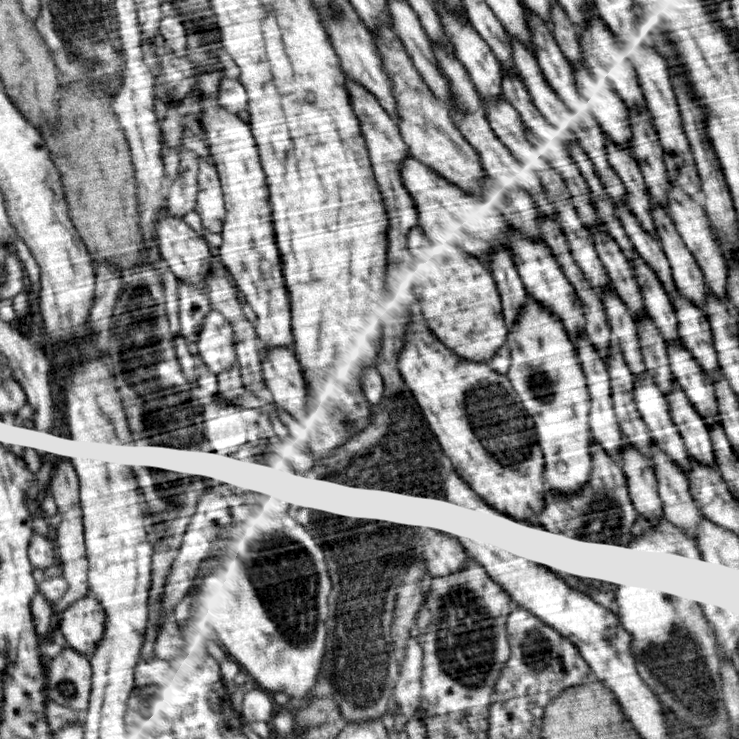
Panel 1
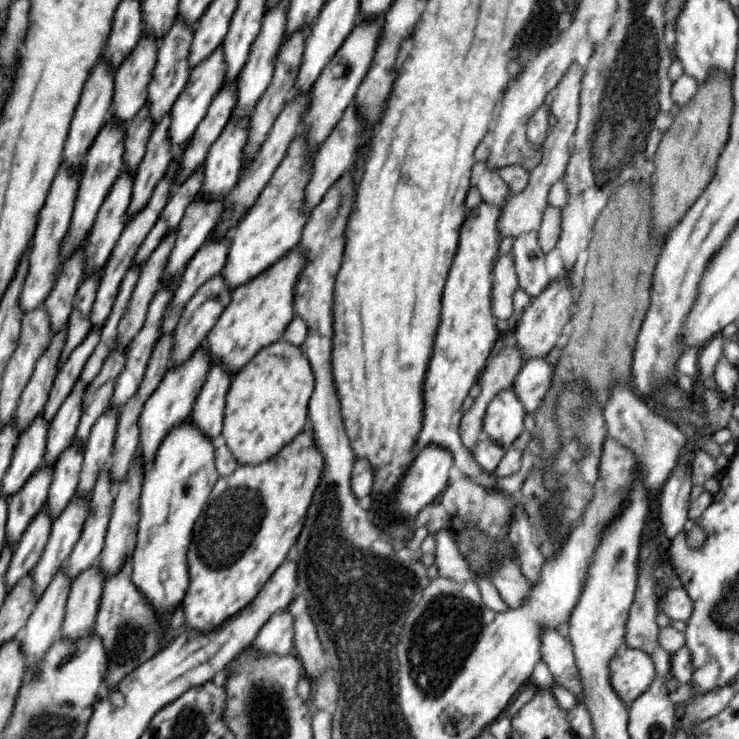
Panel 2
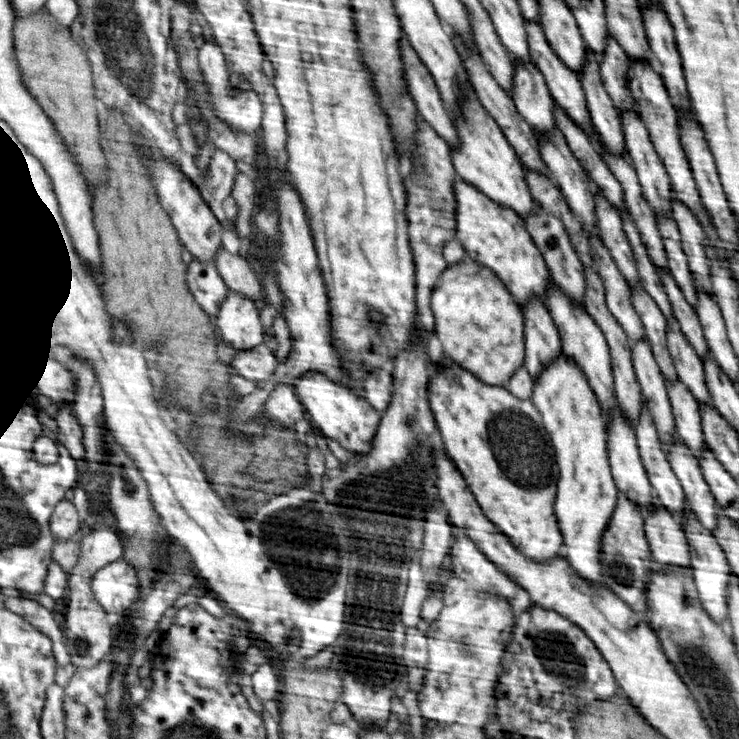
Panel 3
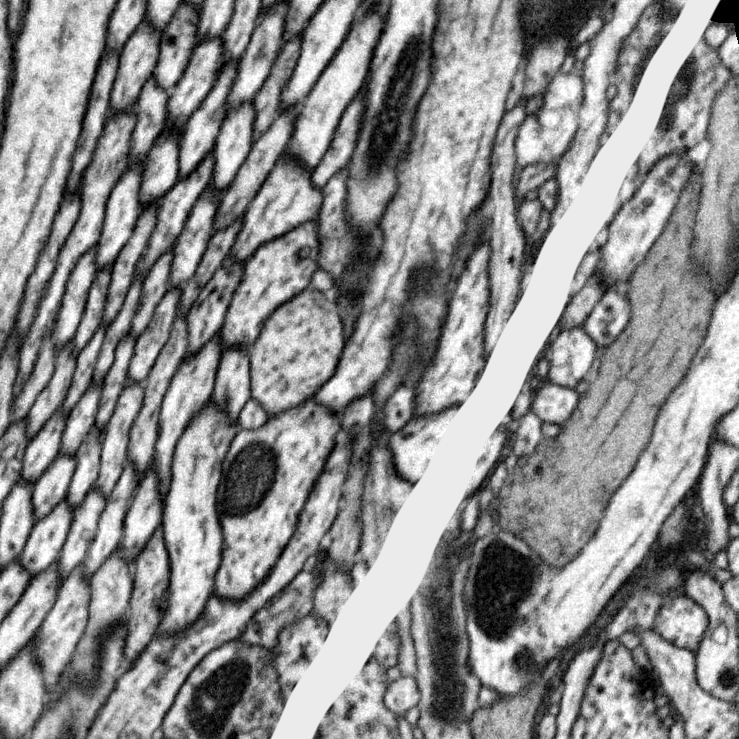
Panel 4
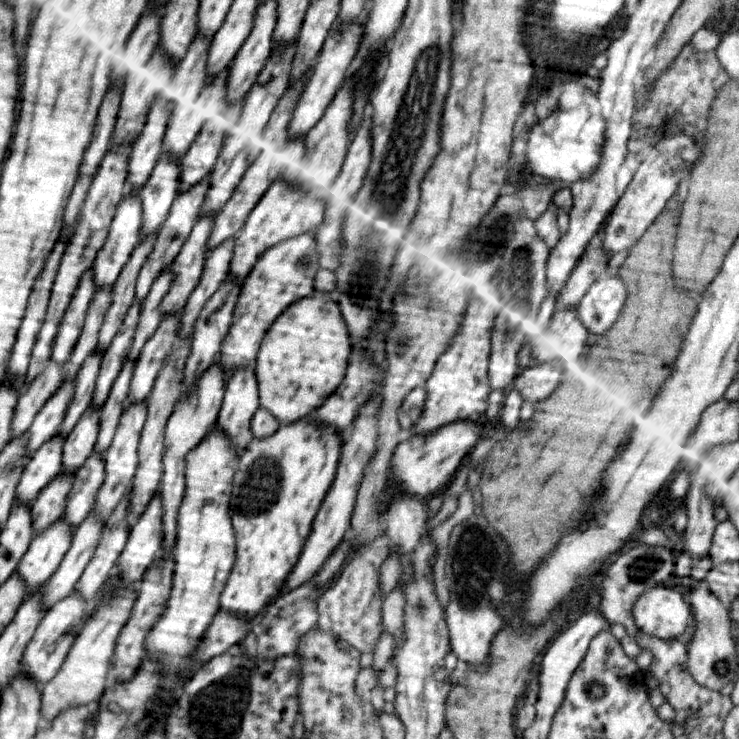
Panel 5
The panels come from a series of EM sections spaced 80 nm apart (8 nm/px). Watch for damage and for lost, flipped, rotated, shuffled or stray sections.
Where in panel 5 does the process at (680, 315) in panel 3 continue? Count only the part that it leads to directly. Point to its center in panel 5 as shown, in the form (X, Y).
(86, 380)

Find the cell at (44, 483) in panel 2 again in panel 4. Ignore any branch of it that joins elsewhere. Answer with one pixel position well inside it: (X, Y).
(53, 486)

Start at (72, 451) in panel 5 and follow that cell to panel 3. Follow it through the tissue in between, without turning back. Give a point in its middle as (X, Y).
(688, 367)

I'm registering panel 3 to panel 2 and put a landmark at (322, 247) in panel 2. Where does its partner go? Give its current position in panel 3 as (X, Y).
(426, 164)

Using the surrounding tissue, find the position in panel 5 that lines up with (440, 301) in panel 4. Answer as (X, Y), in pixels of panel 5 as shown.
(447, 304)

